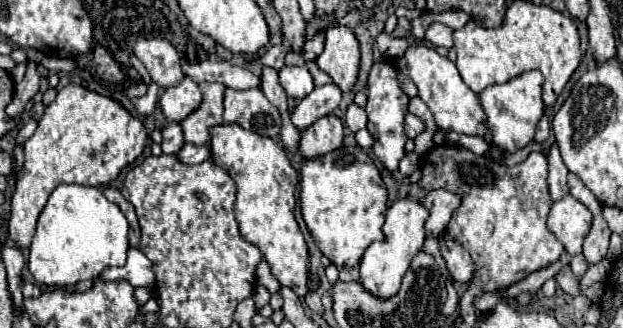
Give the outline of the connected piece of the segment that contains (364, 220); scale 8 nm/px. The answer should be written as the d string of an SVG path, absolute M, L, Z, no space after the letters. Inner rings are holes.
M339 147L323 157L303 161L301 183L299 183L299 207L307 229L311 231L321 253L337 265L337 269L353 267L361 263L365 249L373 241L383 241L381 225L387 211L387 187L375 167L373 159L361 147Z

